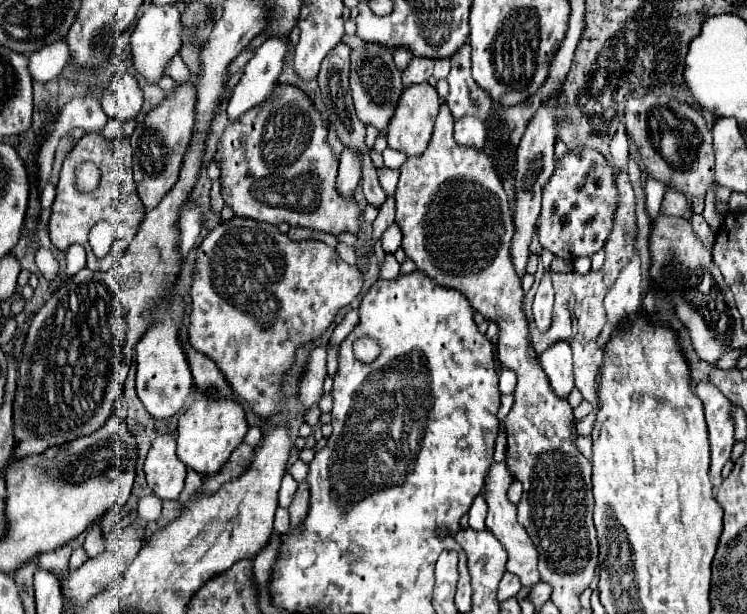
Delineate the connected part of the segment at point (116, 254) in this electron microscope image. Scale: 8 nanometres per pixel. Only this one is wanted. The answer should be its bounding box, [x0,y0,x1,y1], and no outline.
[48,133,146,271]

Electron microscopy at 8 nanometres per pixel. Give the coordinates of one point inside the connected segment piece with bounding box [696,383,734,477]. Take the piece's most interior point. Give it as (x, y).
(716, 407)

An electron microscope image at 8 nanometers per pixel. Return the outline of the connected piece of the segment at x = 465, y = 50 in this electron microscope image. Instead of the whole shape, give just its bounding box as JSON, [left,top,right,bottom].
[446,43,494,121]

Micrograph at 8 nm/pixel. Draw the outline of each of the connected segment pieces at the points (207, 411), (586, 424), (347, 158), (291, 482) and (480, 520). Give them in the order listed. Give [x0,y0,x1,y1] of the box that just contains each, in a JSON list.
[[176,395,248,475],[576,409,596,435],[336,149,360,199],[280,473,298,509],[468,499,488,531]]

